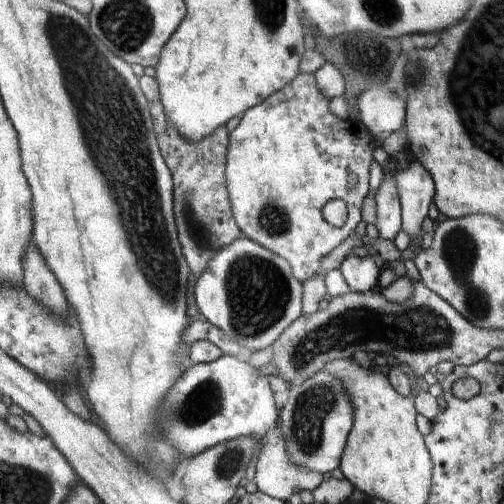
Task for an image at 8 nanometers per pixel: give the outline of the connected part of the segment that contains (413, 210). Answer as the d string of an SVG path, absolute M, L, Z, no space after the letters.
M413 158L408 168L396 170L396 186L402 206L401 227L414 242L435 200L435 181L424 164Z

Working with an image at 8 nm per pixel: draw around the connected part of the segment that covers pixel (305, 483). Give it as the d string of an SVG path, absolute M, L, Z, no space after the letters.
M280 431L276 443L261 445L251 478L262 494L284 502L300 490L305 490L309 495L324 480L322 474L298 468L290 462L286 442Z

